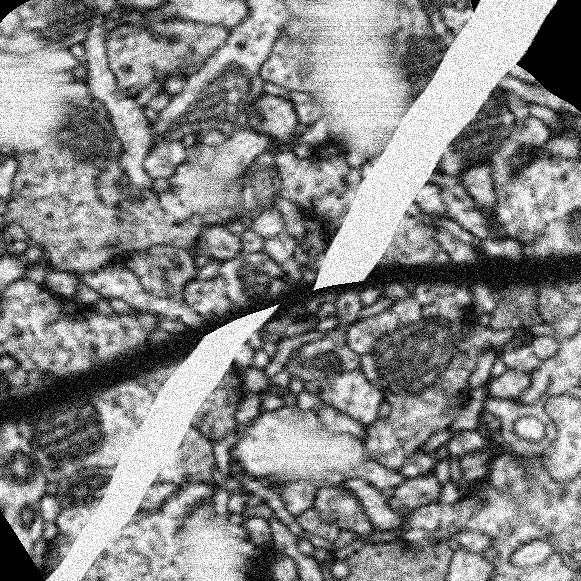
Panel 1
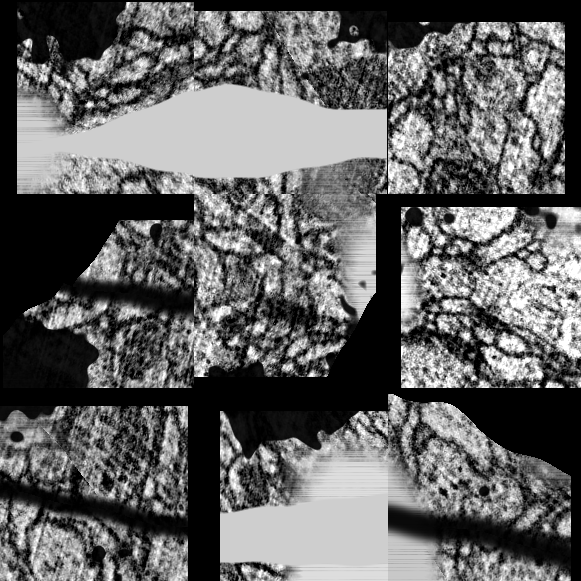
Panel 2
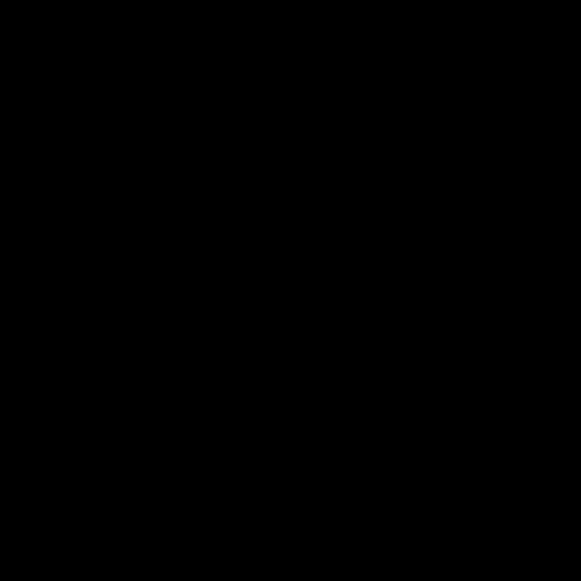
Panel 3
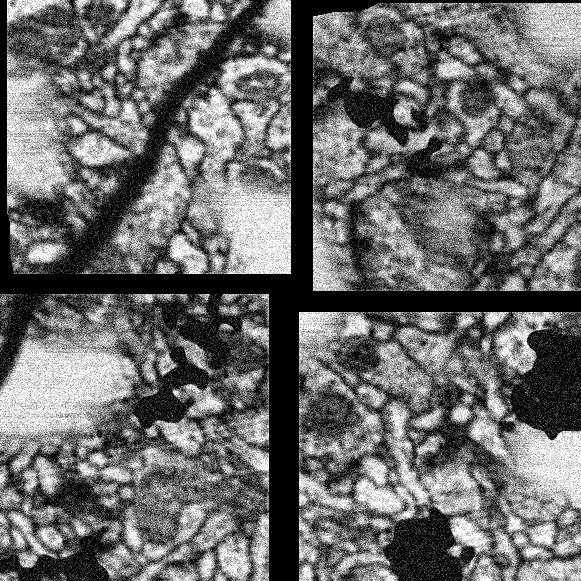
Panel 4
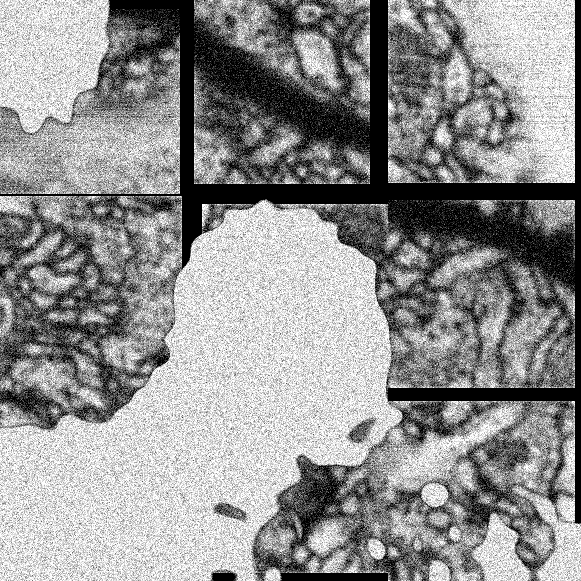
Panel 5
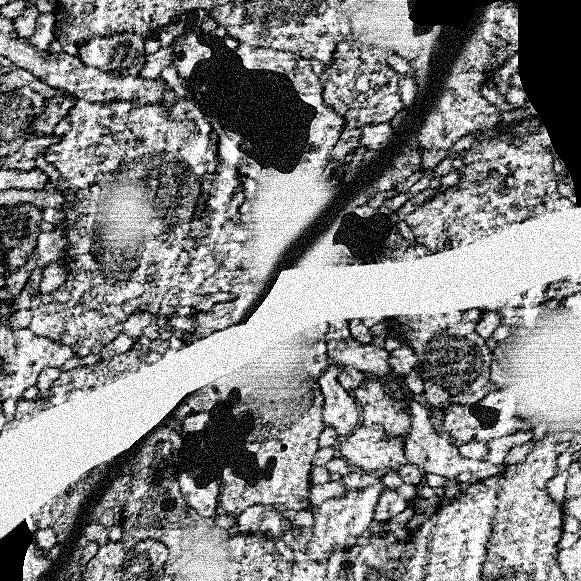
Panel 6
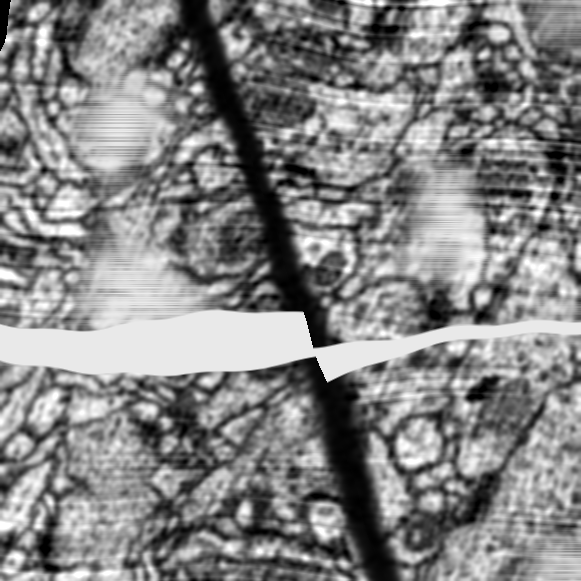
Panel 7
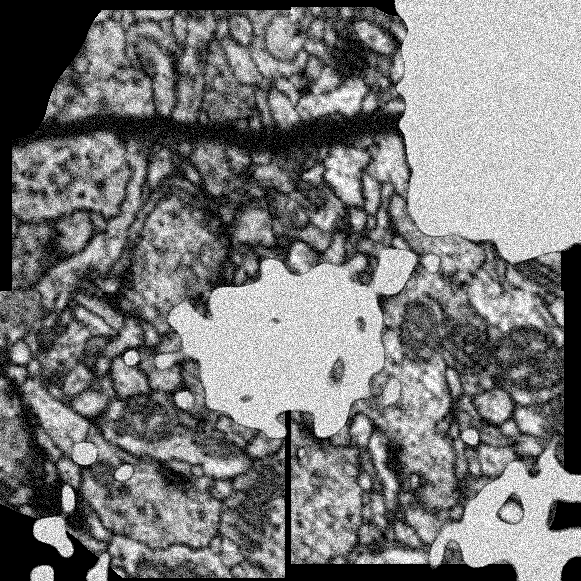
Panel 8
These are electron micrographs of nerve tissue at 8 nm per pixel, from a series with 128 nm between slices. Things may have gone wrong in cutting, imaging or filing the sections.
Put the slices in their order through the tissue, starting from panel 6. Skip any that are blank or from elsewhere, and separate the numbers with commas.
6, 7, 4, 8, 1, 5, 2

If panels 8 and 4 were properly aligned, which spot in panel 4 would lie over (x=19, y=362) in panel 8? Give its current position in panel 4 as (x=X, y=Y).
(x=511, y=99)

